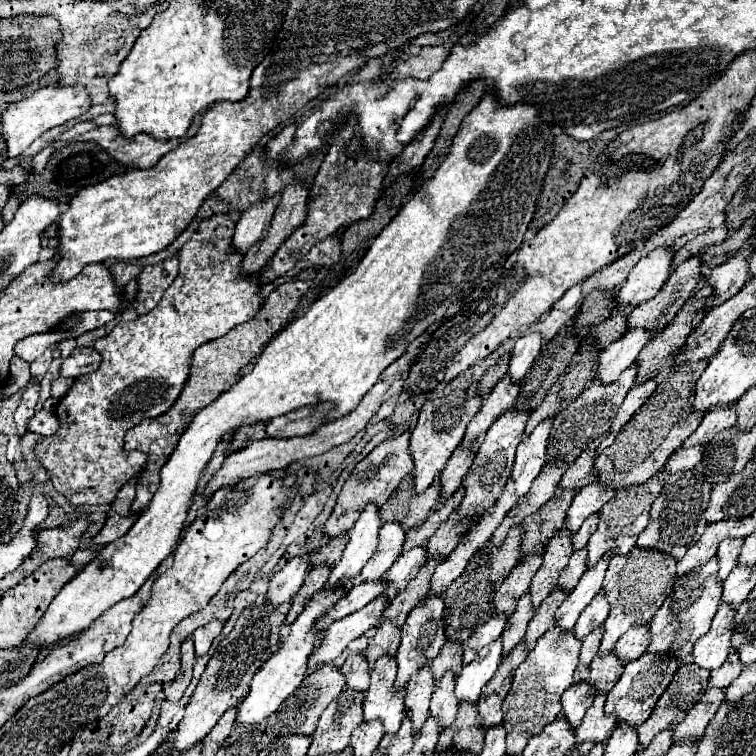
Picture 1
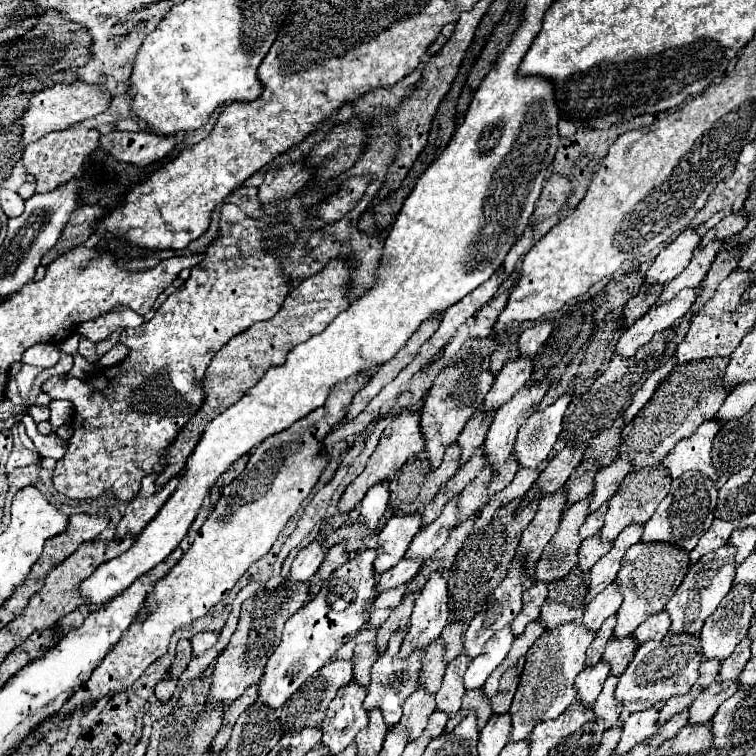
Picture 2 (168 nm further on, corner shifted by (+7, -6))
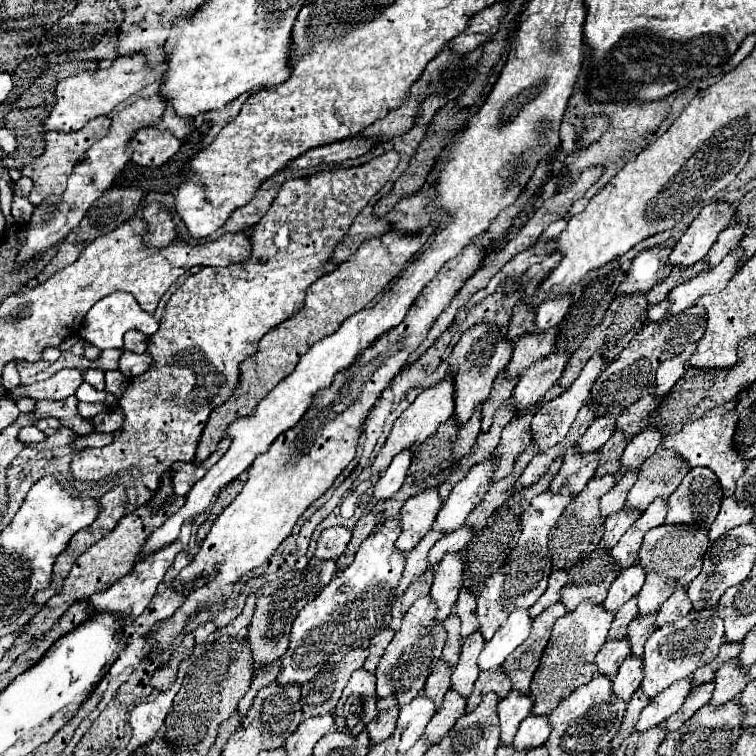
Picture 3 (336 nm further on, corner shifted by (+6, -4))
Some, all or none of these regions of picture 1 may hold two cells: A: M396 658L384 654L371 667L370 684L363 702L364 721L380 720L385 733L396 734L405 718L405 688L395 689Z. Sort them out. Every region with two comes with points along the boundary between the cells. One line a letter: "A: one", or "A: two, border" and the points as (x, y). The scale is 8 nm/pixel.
A: one

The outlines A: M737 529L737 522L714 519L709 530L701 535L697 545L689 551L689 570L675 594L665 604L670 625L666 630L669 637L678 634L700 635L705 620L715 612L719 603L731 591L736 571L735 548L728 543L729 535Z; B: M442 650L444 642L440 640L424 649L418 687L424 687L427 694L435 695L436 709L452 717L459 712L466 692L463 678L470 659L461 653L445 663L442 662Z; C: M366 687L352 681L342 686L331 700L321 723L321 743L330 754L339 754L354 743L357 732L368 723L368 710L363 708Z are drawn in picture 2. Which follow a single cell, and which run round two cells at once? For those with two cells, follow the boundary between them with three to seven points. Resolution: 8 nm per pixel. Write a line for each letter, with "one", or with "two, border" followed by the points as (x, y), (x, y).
A: two, border (727, 543), (725, 542), (713, 551), (705, 553), (690, 565)
B: two, border (447, 663), (439, 688), (435, 694)
C: one

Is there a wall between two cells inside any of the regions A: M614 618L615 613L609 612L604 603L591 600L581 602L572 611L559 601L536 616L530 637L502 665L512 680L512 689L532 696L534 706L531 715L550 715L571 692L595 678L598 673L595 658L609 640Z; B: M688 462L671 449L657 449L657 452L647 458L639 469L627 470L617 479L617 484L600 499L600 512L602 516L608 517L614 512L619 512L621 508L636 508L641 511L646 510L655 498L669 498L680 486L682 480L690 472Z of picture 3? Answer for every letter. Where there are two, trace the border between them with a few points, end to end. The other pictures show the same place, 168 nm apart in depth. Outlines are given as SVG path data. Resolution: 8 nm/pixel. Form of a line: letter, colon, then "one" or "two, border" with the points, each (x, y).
A: two, border (569, 611), (560, 617), (550, 630), (549, 640), (533, 673), (529, 692)
B: two, border (639, 469), (637, 478), (626, 496), (625, 506)

